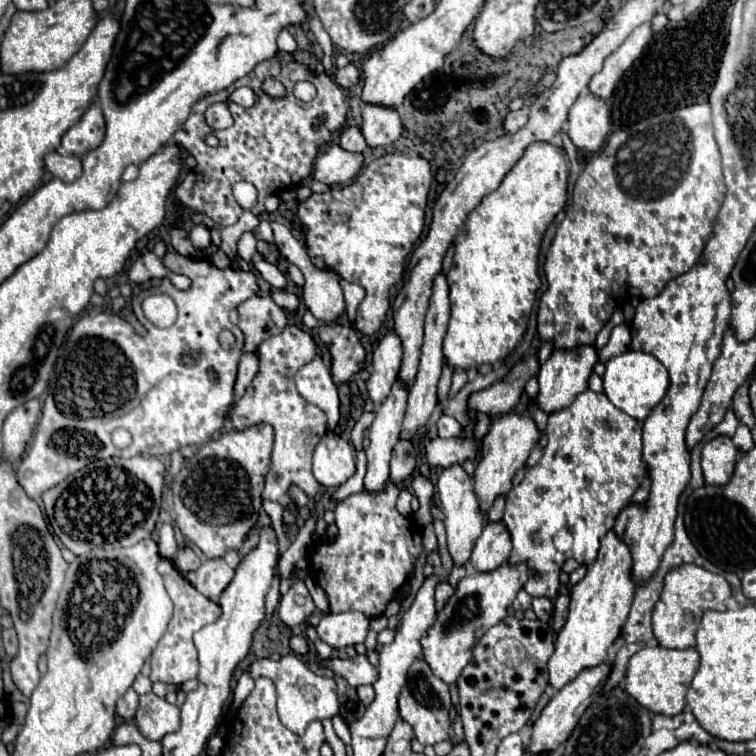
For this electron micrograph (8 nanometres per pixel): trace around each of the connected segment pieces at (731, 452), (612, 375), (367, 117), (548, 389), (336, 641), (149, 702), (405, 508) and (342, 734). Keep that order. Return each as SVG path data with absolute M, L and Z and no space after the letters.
M719 435L705 443L701 453L701 467L705 483L709 485L725 485L735 469L737 449L731 441L731 437Z
M627 351L623 355L611 357L605 363L603 391L617 409L631 415L633 419L643 421L653 411L653 407L663 399L667 387L669 387L669 373L653 355L641 351Z
M363 105L363 137L371 149L391 145L399 139L403 127L395 109L379 107L379 105Z
M581 345L573 351L553 351L553 355L539 369L539 393L533 399L533 403L547 415L563 407L569 407L575 401L575 397L587 389L587 379L595 363L597 363L597 351L595 347L589 345Z
M345 611L345 613L325 615L317 625L317 635L333 649L341 649L363 643L367 637L367 629L369 629L369 619L363 613Z
M155 693L141 695L135 725L143 737L161 741L167 733L175 733L179 729L179 709Z
M403 489L401 495L399 495L399 501L397 501L397 509L399 509L399 513L405 515L405 517L411 515L411 497L413 497L413 495L411 495L407 489Z
M334 716L331 721L336 735L344 742L344 744L350 744L351 733L343 719L340 716Z

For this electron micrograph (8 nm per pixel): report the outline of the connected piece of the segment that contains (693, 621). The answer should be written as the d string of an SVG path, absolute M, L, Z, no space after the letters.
M679 565L665 575L665 585L659 601L653 609L653 633L661 647L687 649L695 645L695 629L707 609L725 611L725 599L731 595L731 587L723 575L711 573L697 565Z

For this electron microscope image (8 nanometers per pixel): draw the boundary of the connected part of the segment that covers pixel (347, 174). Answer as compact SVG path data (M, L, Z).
M333 145L327 153L315 159L313 179L329 187L351 181L357 171L363 167L363 155L343 151L339 145Z

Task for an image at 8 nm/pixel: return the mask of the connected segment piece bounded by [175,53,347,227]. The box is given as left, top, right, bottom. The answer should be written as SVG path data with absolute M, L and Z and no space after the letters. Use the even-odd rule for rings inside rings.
M279 53L277 57L259 63L249 75L237 79L231 87L199 99L191 107L187 121L175 133L175 141L197 159L197 167L193 171L187 171L175 189L175 197L187 207L187 211L179 209L179 215L189 217L191 213L205 213L221 227L233 225L239 219L239 215L243 213L241 205L233 197L233 185L237 181L249 181L257 187L257 205L253 207L253 213L255 215L263 213L265 197L281 193L289 187L295 187L305 177L311 175L313 159L315 159L321 143L327 143L331 139L327 127L331 127L331 133L339 131L345 123L345 115L347 115L347 105L345 105L345 97L343 97L339 85L335 81L331 81L327 75L313 77L289 53ZM265 77L273 77L283 83L285 95L281 99L271 99L261 89ZM299 81L311 81L313 85L317 85L317 95L309 103L305 103L293 95L295 83L299 83ZM243 85L251 87L259 95L259 101L251 109L239 107L229 101L229 95ZM217 101L227 103L227 107L235 119L233 127L223 129L223 131L217 131L217 129L211 129L209 125L205 125L205 111L209 105L213 105ZM321 115L325 115L325 123L321 123L317 127L317 121ZM207 135L215 135L219 139L219 145L209 147L205 143Z

